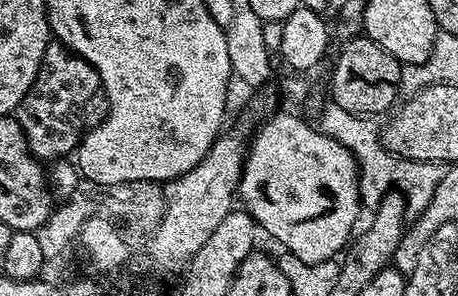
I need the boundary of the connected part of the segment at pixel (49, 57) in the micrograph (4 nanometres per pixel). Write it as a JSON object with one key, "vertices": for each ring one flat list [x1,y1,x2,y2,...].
{"vertices":[[51,41,40,61,36,81,32,81,32,89,28,89,16,112,30,152,42,161,55,161,73,154,84,134,82,110,99,91,98,70,84,57,67,51,63,43]]}

